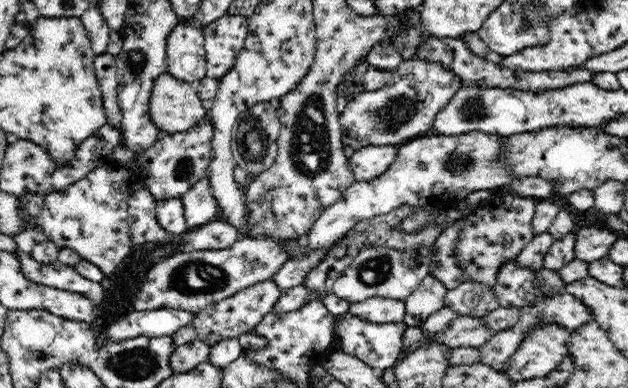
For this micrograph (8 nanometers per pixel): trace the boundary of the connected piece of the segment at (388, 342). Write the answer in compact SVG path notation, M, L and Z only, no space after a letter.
M345 314L344 319L337 321L338 334L335 338L335 346L340 347L341 351L358 357L364 361L369 367L375 368L377 371L386 370L396 364L396 359L401 357L402 338L408 329L405 322L401 321L397 324L371 323L367 320L361 320L356 315Z

